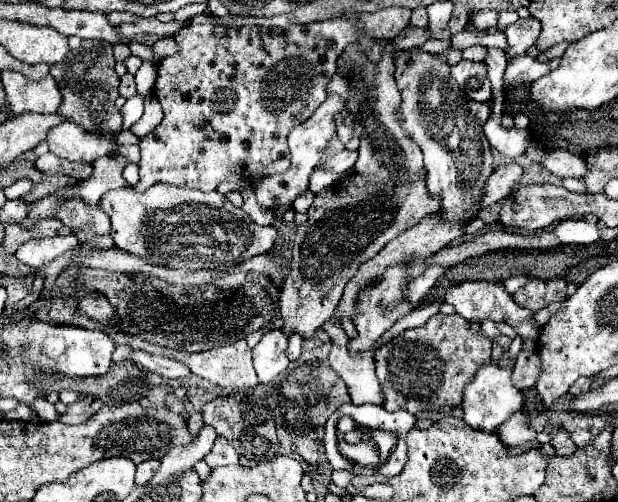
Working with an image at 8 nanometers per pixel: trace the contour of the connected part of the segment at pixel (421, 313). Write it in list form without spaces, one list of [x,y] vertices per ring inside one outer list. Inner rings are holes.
[[[431,303],[431,305],[427,305],[427,307],[417,307],[417,309],[413,309],[407,317],[403,317],[403,319],[399,319],[399,321],[395,323],[395,327],[391,329],[391,333],[385,333],[383,343],[391,341],[393,337],[397,337],[399,333],[403,333],[403,331],[407,331],[407,329],[413,329],[413,327],[421,327],[421,325],[425,325],[427,319],[429,319],[431,315],[439,313],[439,305],[441,305],[441,303]]]

